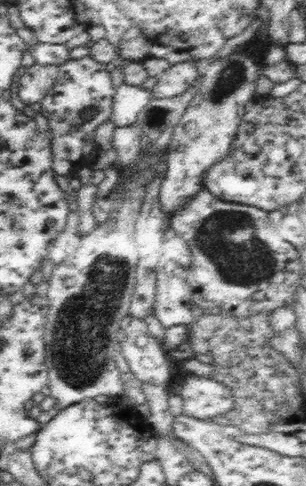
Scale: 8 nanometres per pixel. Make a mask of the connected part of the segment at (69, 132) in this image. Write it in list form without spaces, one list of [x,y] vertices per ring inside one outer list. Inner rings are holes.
[[[90,55],[76,60],[68,60],[59,66],[59,78],[55,86],[50,89],[46,96],[41,100],[35,112],[44,126],[50,126],[51,147],[52,147],[52,170],[63,182],[68,181],[73,175],[79,173],[79,169],[87,167],[89,163],[99,163],[102,165],[102,153],[98,146],[93,142],[93,134],[96,128],[111,118],[113,113],[113,95],[115,94],[114,85],[110,72],[111,66],[96,62]],[[95,108],[95,113],[89,118],[82,117],[82,110]]]

